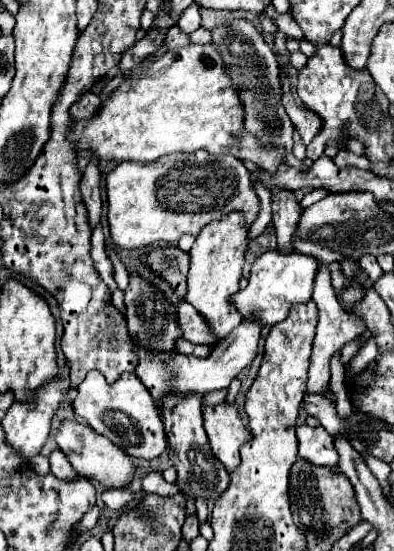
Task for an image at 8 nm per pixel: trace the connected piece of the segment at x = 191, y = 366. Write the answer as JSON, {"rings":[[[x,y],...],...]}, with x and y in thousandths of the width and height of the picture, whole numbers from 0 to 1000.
{"rings":[[[619,577],[543,635],[528,650],[497,650],[497,646],[467,646],[457,639],[442,639],[442,642],[416,642],[416,639],[371,639],[350,628],[345,632],[345,642],[350,642],[350,668],[345,668],[345,682],[365,693],[365,701],[381,708],[381,715],[391,719],[391,726],[411,726],[416,715],[426,711],[503,711],[503,715],[528,715],[538,708],[558,708],[558,704],[579,704],[584,693],[645,653],[650,646],[650,632],[655,632],[655,617],[660,617],[660,599],[665,599],[665,588],[655,581],[629,581]]]}

